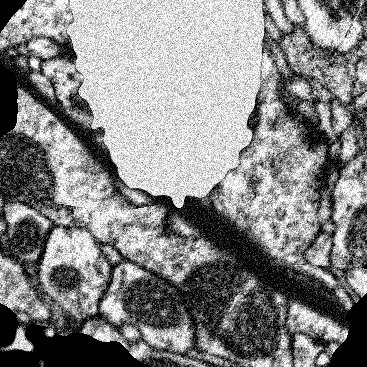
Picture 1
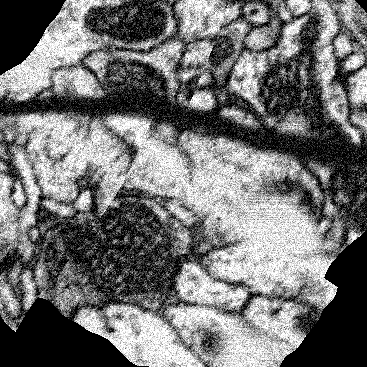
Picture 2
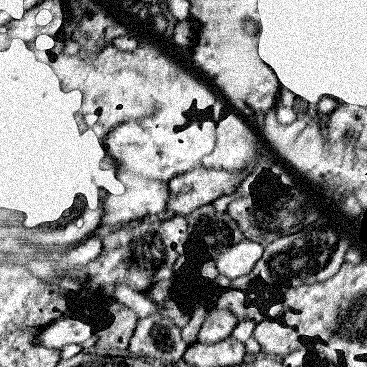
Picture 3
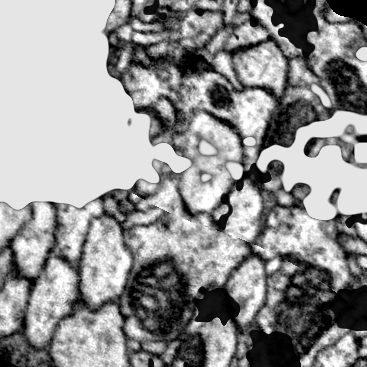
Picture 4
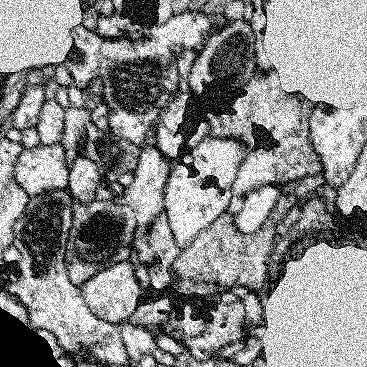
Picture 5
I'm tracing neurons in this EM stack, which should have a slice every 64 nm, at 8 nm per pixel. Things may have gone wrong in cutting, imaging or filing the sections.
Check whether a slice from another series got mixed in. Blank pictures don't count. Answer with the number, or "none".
1

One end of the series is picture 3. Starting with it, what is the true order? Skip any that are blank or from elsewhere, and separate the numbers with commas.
3, 5, 2, 4

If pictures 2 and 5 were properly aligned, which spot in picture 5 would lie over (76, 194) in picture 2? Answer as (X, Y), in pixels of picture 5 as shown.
(235, 303)

